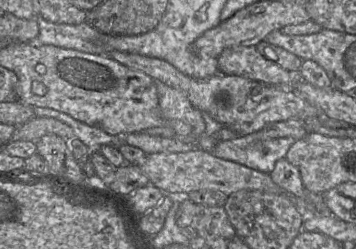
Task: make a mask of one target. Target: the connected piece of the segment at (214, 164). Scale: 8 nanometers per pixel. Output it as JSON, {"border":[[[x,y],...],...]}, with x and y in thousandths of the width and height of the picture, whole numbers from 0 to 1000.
{"border":[[[565,598],[413,622],[407,651],[390,675],[416,711],[421,739],[455,763],[469,787],[525,791],[542,767],[612,767],[643,787],[685,759],[772,779],[803,775],[761,719],[753,695],[612,635]]]}

